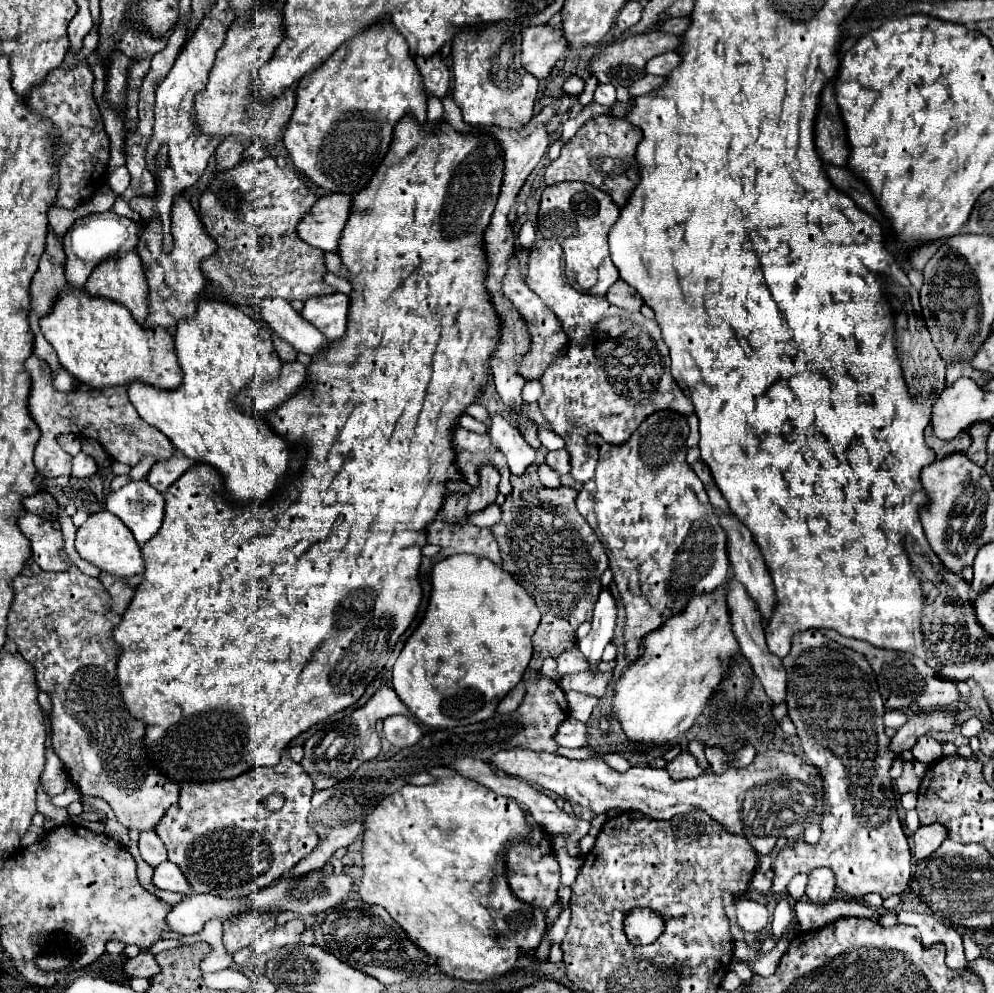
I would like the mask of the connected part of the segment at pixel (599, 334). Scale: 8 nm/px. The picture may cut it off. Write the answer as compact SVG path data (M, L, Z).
M537 239L531 249L529 249L529 269L527 269L527 285L531 291L535 291L543 303L547 303L547 307L551 307L555 311L555 315L559 315L563 331L569 337L569 345L565 355L557 357L557 363L551 363L547 367L547 371L541 377L543 383L543 395L539 399L539 407L541 413L545 415L545 419L549 421L551 429L561 435L565 439L565 449L571 455L571 475L585 483L585 473L583 473L583 462L585 462L585 452L588 450L597 450L587 444L587 435L589 433L599 433L605 441L621 445L629 439L629 435L639 427L639 423L649 417L655 411L661 409L673 409L679 411L683 415L689 415L693 411L693 403L691 399L683 393L683 389L679 387L679 383L673 379L669 367L669 351L663 349L663 345L659 345L659 341L655 341L655 349L659 351L661 357L665 357L665 363L651 363L651 353L649 351L641 351L641 349L633 349L629 345L629 341L625 341L623 337L613 337L613 331L641 331L641 329L657 329L655 321L647 321L641 313L627 313L619 307L613 307L605 297L595 297L595 295L585 295L575 291L565 275L565 259L563 259L563 251L561 245L557 245L555 239Z

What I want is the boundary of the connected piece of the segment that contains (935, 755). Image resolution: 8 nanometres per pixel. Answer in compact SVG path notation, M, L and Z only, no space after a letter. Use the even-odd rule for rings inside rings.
M923 735L917 739L917 743L913 745L913 757L917 761L923 761L923 763L933 763L933 761L939 761L943 757L941 753L941 743L935 741L933 737L929 735Z

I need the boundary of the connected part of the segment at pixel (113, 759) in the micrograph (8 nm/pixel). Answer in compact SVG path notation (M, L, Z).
M69 567L69 571L63 571L63 573L39 573L39 575L21 575L21 577L15 577L13 581L13 587L15 587L15 601L13 601L13 607L9 611L9 625L7 625L7 637L15 641L19 653L29 659L29 663L33 663L35 671L37 671L37 683L39 683L39 689L45 691L51 701L53 701L53 711L51 711L51 729L53 729L53 749L55 753L59 755L59 759L63 761L65 765L65 771L69 775L69 779L79 787L79 791L85 795L85 797L97 797L97 799L103 799L111 805L113 813L117 815L119 823L123 823L127 829L137 829L137 831L147 831L147 829L155 829L155 825L159 823L159 819L165 815L165 811L171 807L171 803L177 803L177 795L179 795L179 785L161 775L161 771L157 771L149 757L147 757L147 751L145 751L145 743L143 743L143 737L145 737L145 723L141 723L139 719L135 719L127 709L125 709L125 703L121 699L121 691L119 691L119 683L117 683L117 659L121 655L121 647L115 643L113 639L113 627L121 621L121 615L113 613L111 611L111 599L109 599L109 593L105 591L105 587L101 585L99 579L93 579L93 577L87 577L85 573L81 573L77 567Z

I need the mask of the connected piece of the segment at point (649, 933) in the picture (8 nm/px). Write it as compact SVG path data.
M633 907L623 919L623 931L631 945L649 945L665 931L665 921L651 907Z

